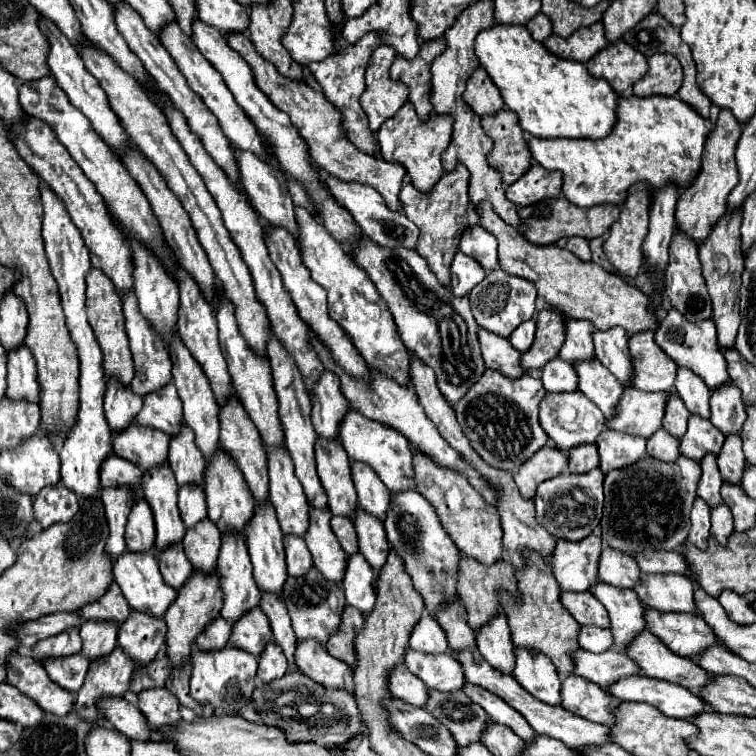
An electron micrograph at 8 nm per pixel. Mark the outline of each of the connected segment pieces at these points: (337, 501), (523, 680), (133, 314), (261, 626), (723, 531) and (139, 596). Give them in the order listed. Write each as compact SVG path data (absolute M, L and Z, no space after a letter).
M319 437L315 445L315 461L331 513L353 517L357 511L357 491L351 481L351 461L341 441L337 437Z
M515 647L515 669L513 677L517 683L543 703L561 703L561 679L555 665L543 655L533 653L533 649Z
M129 293L129 297L125 297L123 311L125 311L125 319L127 319L127 333L129 333L131 353L133 353L133 361L135 361L135 377L131 381L131 389L143 397L151 391L161 389L163 385L167 385L171 381L173 365L169 359L169 351L165 349L165 345L161 345L161 341L157 341L157 333L153 333L153 329L149 329L149 321L145 321L145 317L141 317L141 313L137 309L135 293Z
M253 609L253 613L245 613L245 617L233 625L229 645L245 649L253 655L261 655L269 639L273 639L273 633L267 615L261 609Z
M721 503L721 505L717 505L717 509L711 509L711 535L721 545L725 545L727 537L731 535L731 531L733 531L731 509L725 503Z
M125 551L121 553L121 557L115 559L113 573L115 573L115 581L121 587L127 603L137 611L161 617L161 613L165 613L165 609L169 609L169 605L177 597L177 591L163 581L163 575L159 571L159 565L153 553L127 553Z

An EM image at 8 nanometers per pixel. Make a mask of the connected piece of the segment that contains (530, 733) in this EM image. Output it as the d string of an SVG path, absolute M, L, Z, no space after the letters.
M473 683L465 685L465 693L469 695L469 699L477 705L481 705L485 709L485 713L491 717L491 721L501 723L511 727L523 741L529 741L531 737L535 737L535 731L531 729L531 725L525 721L525 717L517 711L513 711L501 697L497 697L495 693L489 693L487 689L481 689Z

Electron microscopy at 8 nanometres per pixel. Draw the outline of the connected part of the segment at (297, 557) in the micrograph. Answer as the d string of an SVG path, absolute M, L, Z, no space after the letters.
M285 535L283 543L285 543L285 555L287 555L285 561L287 561L289 575L293 575L293 577L305 575L307 569L313 565L313 559L311 559L311 553L309 553L303 537Z

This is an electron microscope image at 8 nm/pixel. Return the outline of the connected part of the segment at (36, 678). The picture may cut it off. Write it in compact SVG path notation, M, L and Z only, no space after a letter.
M11 653L5 669L7 683L15 685L23 695L31 697L43 711L63 717L73 709L73 695L53 683L45 673L43 665L37 665L33 657L21 657L19 653Z

